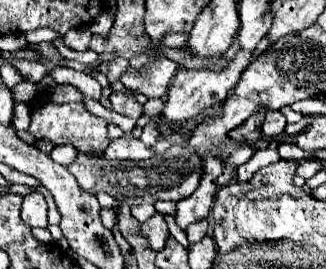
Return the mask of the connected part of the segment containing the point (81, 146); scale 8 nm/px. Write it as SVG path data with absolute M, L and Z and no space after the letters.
M43 96L43 98L33 98L29 102L29 108L31 108L29 132L41 140L51 140L53 144L71 144L79 152L99 152L99 154L103 154L111 142L107 136L107 122L91 116L83 104L75 102L55 104L49 96Z

